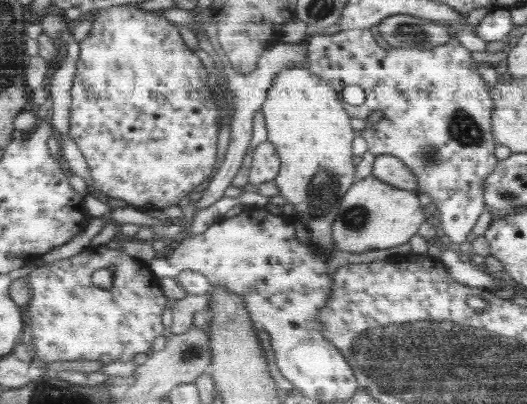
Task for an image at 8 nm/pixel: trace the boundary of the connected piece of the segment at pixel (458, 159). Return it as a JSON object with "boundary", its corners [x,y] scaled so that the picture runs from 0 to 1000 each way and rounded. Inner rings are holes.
{"boundary":[[[666,72],[634,87],[594,87],[584,99],[584,158],[588,173],[626,205],[639,230],[662,213],[681,213],[693,228],[693,255],[651,255],[662,285],[693,295],[708,275],[727,277],[719,300],[698,302],[685,322],[708,384],[738,381],[763,394],[795,446],[791,473],[808,475],[835,522],[837,574],[865,609],[884,597],[901,569],[911,532],[920,522],[918,465],[926,433],[941,418],[939,329],[934,324],[935,245],[928,215],[913,196],[905,158],[894,156],[894,131],[867,92],[856,92],[841,111],[797,119],[723,119],[702,72]]]}

